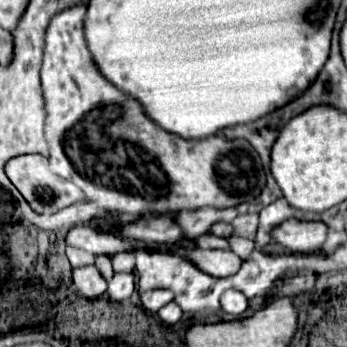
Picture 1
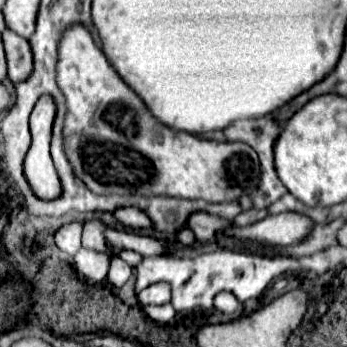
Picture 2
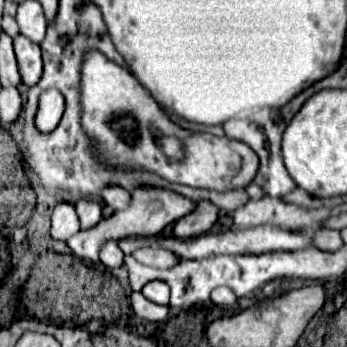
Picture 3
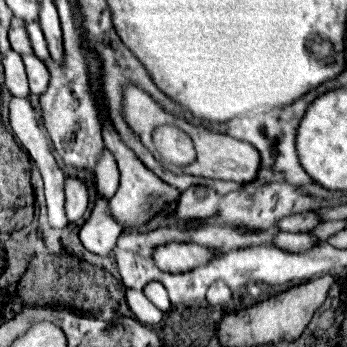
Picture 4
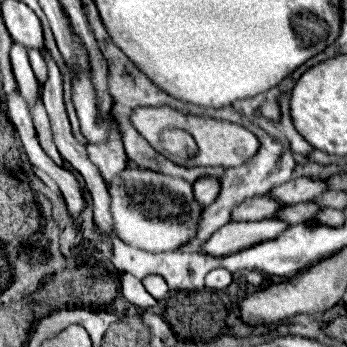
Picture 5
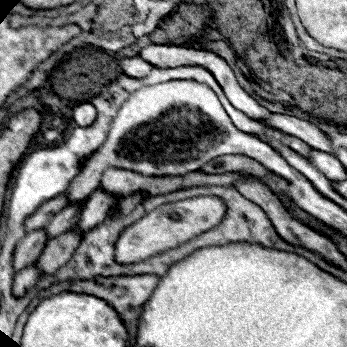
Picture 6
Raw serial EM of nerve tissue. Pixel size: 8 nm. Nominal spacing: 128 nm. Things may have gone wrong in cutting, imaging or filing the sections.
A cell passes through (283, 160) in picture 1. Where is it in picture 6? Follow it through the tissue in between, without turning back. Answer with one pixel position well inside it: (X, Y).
(74, 342)

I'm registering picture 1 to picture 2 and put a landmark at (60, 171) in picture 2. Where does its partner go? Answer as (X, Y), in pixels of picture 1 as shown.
(59, 172)

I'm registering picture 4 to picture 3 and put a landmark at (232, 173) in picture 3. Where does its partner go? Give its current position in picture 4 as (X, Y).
(229, 172)

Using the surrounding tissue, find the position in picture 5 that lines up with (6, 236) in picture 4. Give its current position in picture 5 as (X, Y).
(22, 253)

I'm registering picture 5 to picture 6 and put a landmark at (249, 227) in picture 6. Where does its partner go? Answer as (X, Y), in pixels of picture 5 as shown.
(145, 84)

